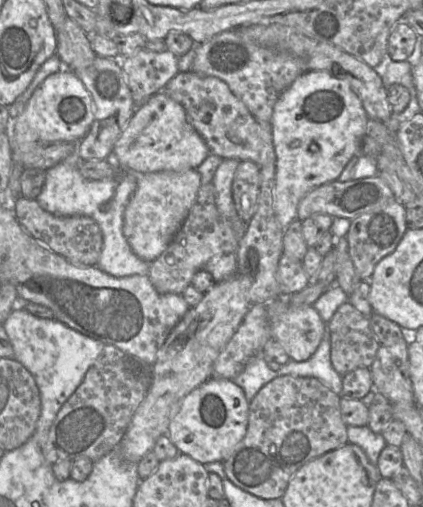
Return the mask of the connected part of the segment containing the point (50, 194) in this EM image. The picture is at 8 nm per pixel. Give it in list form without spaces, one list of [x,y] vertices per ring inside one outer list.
[[[65,159],[52,168],[47,169],[45,171],[45,183],[40,194],[36,198],[36,202],[43,210],[51,214],[57,216],[87,216],[92,218],[99,225],[103,237],[103,246],[96,267],[98,267],[100,270],[116,278],[132,275],[147,275],[151,262],[144,261],[136,256],[123,235],[123,219],[125,208],[136,189],[137,174],[142,173],[121,170],[122,174],[114,178],[96,181],[84,178],[81,175],[78,167],[79,165],[73,163],[70,161],[70,159]]]

